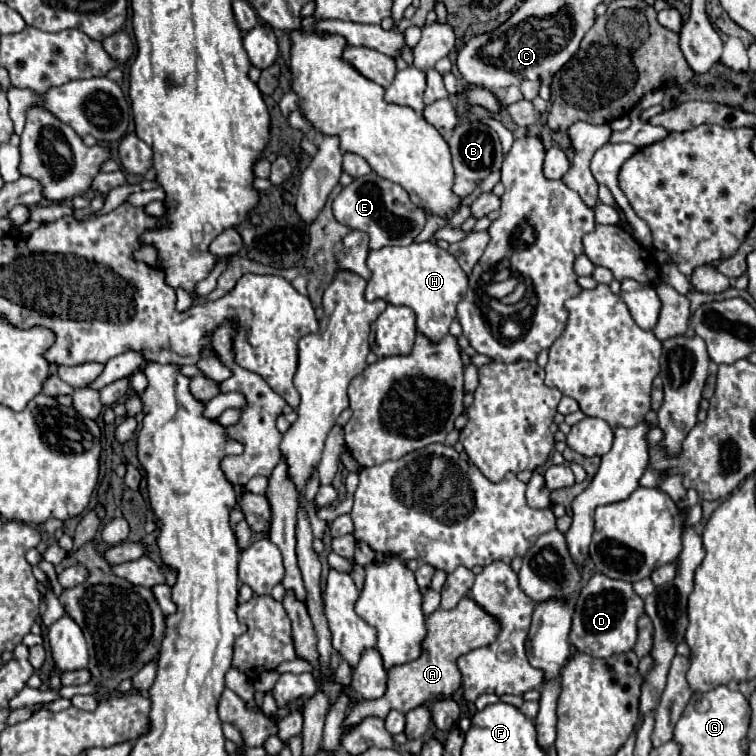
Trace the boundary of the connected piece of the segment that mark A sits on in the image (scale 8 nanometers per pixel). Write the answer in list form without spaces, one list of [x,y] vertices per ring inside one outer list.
[[[470,597],[460,599],[460,603],[450,611],[436,609],[426,619],[426,627],[428,627],[428,635],[422,643],[422,655],[416,661],[410,661],[406,665],[390,669],[388,671],[386,695],[380,697],[380,699],[374,699],[374,701],[362,699],[356,705],[352,705],[352,709],[348,711],[348,715],[344,719],[344,727],[352,727],[352,725],[360,723],[364,717],[370,717],[370,715],[376,715],[376,717],[384,719],[390,709],[406,713],[410,709],[416,709],[416,707],[424,705],[426,701],[430,701],[432,697],[438,697],[438,695],[454,695],[458,691],[458,687],[462,685],[462,675],[458,671],[456,659],[460,655],[466,655],[470,651],[478,649],[478,647],[486,647],[486,645],[494,643],[496,635],[500,633],[498,619],[488,615]]]

